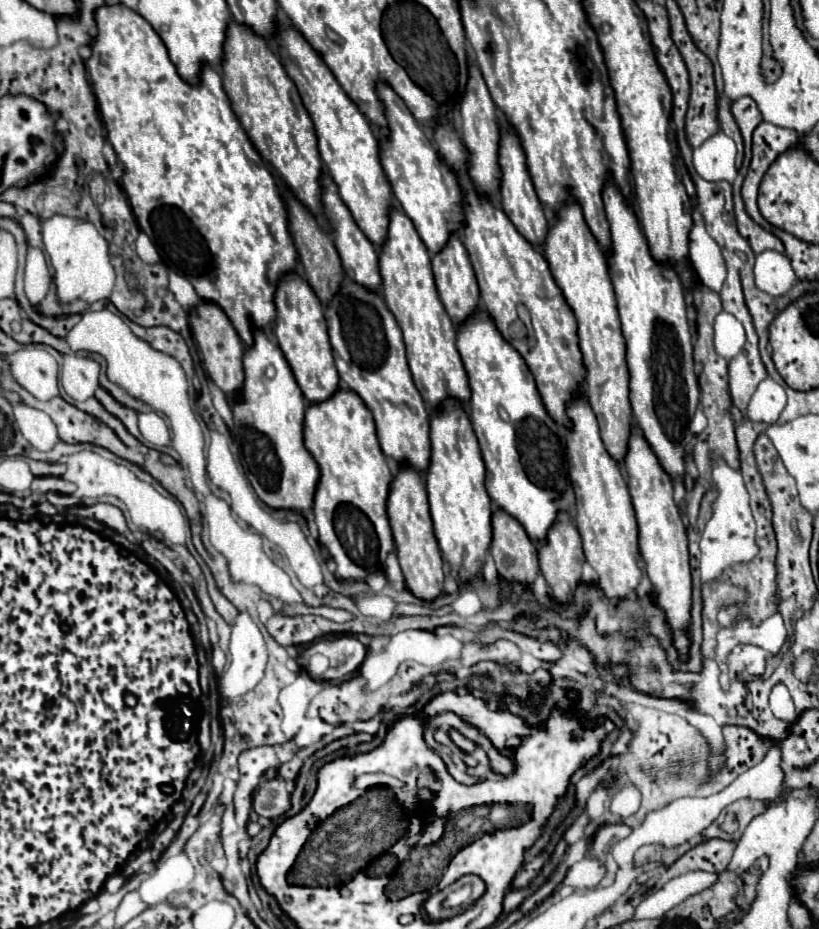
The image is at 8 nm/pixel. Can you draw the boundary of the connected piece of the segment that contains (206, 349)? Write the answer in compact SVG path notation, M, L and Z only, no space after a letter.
M201 302L199 306L189 308L187 314L211 380L227 394L227 398L233 398L233 394L241 390L243 384L243 348L245 348L243 340L239 340L239 334L235 332L233 324L227 320L225 312L213 302Z

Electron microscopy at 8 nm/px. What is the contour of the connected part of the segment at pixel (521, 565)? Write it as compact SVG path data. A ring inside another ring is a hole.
M501 508L493 510L491 526L493 540L489 550L495 558L499 576L531 586L539 574L535 542L527 536L525 528Z

